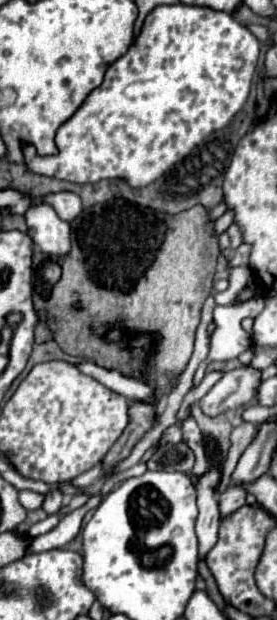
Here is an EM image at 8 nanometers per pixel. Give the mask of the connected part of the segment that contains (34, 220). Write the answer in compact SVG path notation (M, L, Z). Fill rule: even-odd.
M47 202L31 206L29 212L25 214L25 220L27 220L27 234L45 254L51 256L69 252L71 248L69 222L61 220Z

